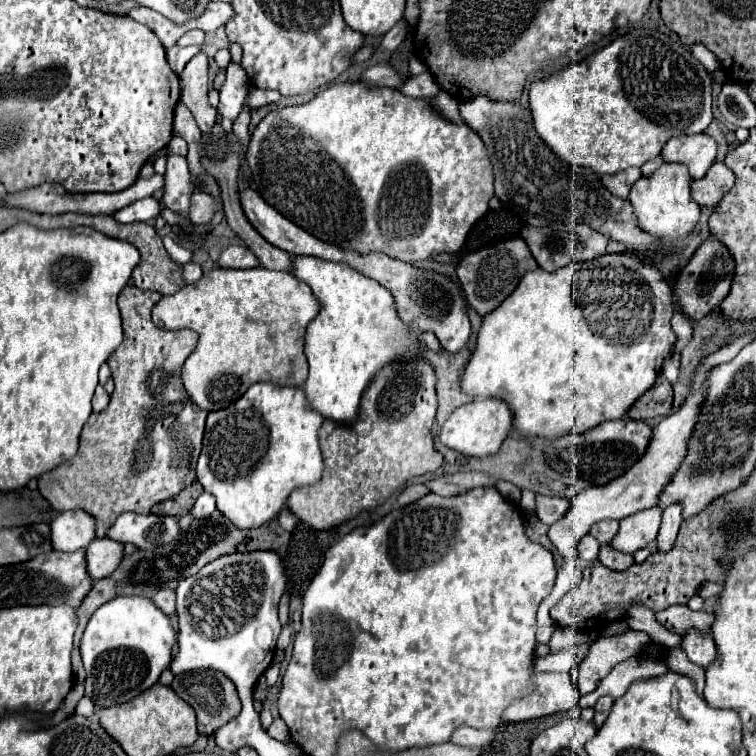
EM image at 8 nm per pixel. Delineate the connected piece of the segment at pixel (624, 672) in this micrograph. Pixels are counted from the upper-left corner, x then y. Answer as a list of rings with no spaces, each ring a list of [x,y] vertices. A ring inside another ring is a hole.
[[[630,658],[626,662],[620,662],[600,684],[594,692],[586,694],[580,698],[578,706],[580,708],[590,708],[596,704],[596,696],[602,696],[602,694],[610,694],[612,698],[618,698],[622,696],[628,686],[636,680],[648,680],[648,678],[654,678],[654,676],[662,676],[668,672],[668,666],[664,660],[658,660],[658,662],[652,662],[652,660],[642,660],[642,658]]]

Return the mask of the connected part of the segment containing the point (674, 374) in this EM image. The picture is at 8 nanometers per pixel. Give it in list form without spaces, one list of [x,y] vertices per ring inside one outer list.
[[[672,352],[662,364],[662,374],[674,384],[678,378],[678,368],[680,368],[680,356],[678,356],[678,352]]]

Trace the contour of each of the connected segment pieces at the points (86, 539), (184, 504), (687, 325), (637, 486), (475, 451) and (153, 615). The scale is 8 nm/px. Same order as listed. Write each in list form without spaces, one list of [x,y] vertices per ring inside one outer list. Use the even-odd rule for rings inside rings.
[[[70,510],[56,516],[52,522],[52,544],[54,550],[74,552],[86,548],[96,538],[96,520],[84,510]]]
[[[194,482],[194,484],[190,484],[188,488],[184,488],[178,496],[174,496],[174,498],[162,502],[162,504],[156,504],[156,506],[152,508],[152,514],[158,514],[158,516],[176,516],[176,518],[180,518],[180,516],[184,516],[184,514],[188,514],[188,512],[192,510],[194,500],[202,494],[202,490],[204,490],[202,484]]]
[[[674,306],[672,330],[674,330],[674,334],[676,334],[676,344],[674,344],[674,348],[676,348],[678,352],[682,352],[682,346],[684,346],[686,342],[692,340],[692,332],[694,332],[694,328],[692,328],[692,322],[688,322],[688,320],[676,310],[676,306]]]
[[[704,390],[690,394],[676,414],[666,416],[654,428],[644,456],[630,470],[626,470],[622,476],[614,478],[608,486],[592,486],[592,488],[582,490],[576,496],[576,500],[572,502],[568,514],[550,526],[548,538],[564,558],[568,558],[568,560],[576,558],[576,546],[578,546],[580,538],[584,534],[588,534],[588,530],[594,522],[604,520],[604,518],[622,520],[640,510],[656,506],[658,494],[662,492],[664,484],[670,482],[670,476],[678,470],[678,466],[682,464],[682,460],[686,456],[686,436],[690,436],[690,428],[694,428],[694,416],[698,416],[698,400],[702,400],[702,392]]]
[[[478,398],[452,412],[452,416],[446,420],[446,424],[440,430],[440,440],[448,448],[454,448],[454,450],[462,452],[464,456],[484,458],[484,456],[496,454],[500,450],[500,444],[504,442],[510,428],[512,428],[512,412],[504,400]]]
[[[118,596],[100,606],[80,640],[86,668],[86,696],[98,708],[110,708],[136,698],[158,682],[162,670],[172,662],[176,632],[170,618],[144,596]]]

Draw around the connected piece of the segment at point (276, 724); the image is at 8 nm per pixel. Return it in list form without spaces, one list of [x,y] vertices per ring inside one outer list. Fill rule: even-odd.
[[[276,718],[276,720],[272,722],[272,726],[268,728],[268,736],[274,738],[274,740],[280,740],[280,742],[288,742],[288,740],[290,740],[288,726],[284,724],[282,718]]]

